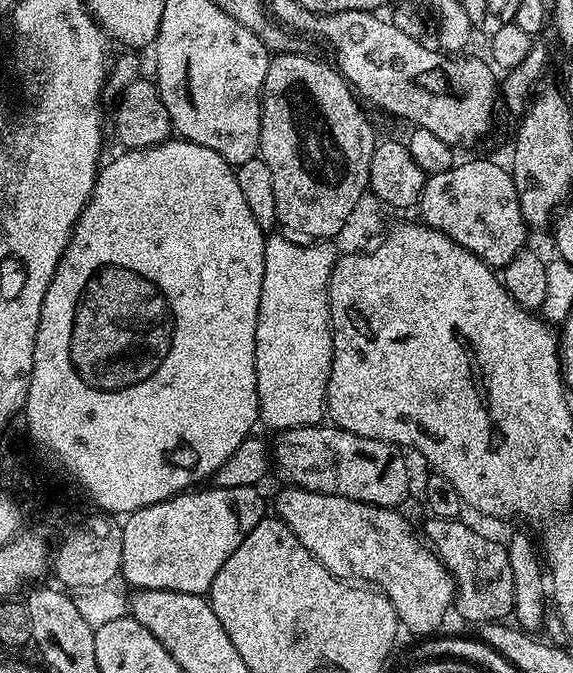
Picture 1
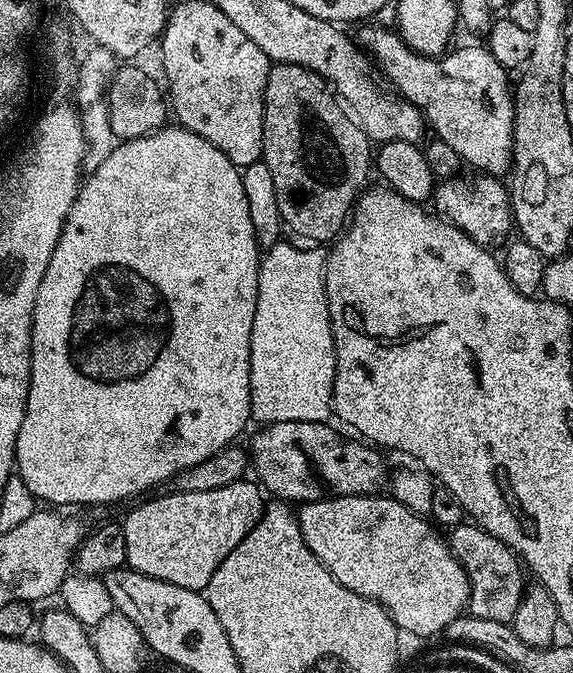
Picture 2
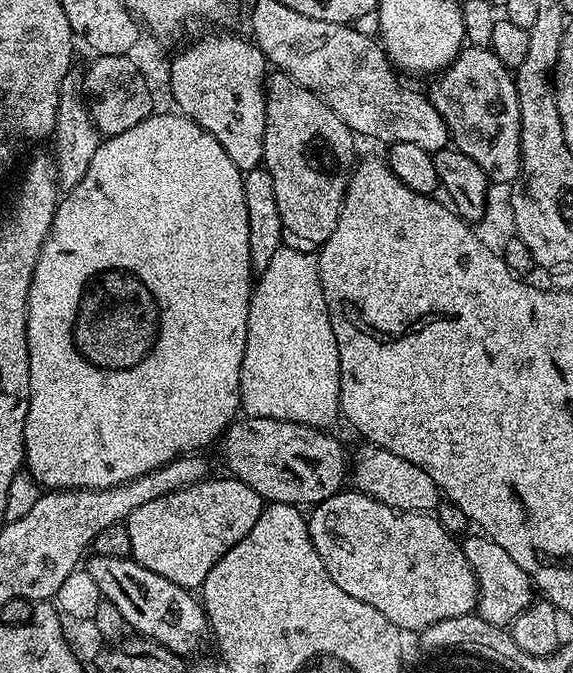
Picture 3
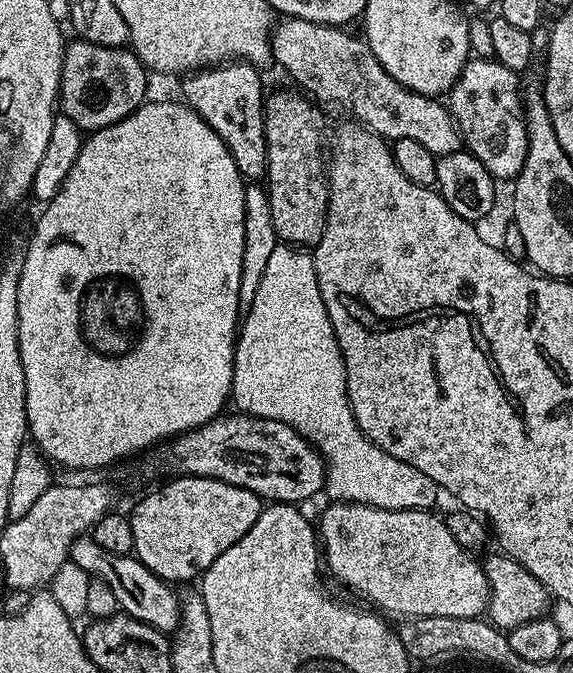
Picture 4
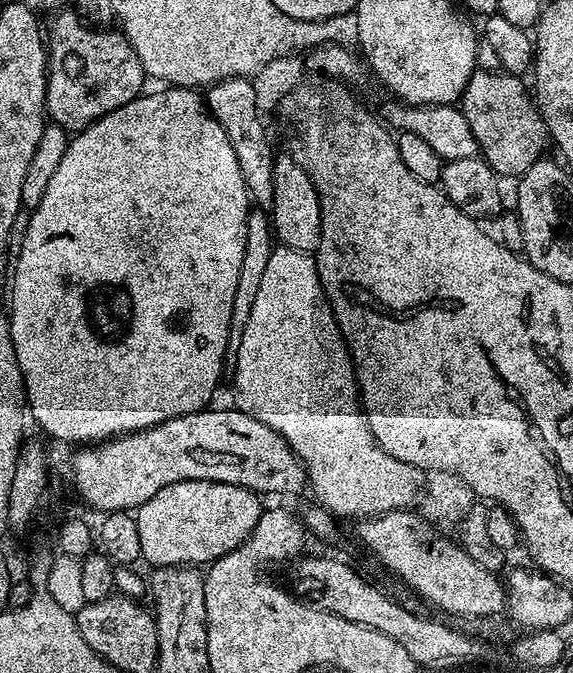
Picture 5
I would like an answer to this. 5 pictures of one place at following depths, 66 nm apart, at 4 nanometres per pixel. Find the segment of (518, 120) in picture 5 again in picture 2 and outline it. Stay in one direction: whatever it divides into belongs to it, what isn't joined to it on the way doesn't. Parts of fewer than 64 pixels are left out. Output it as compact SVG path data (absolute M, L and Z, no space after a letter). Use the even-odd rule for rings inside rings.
M364 28L360 36L358 35L358 43L374 61L375 67L384 71L385 78L393 84L391 87L395 95L408 100L418 111L423 112L431 131L432 128L436 131L435 139L446 142L465 165L477 168L477 173L486 176L507 177L513 165L515 102L514 88L510 82L508 85L509 73L506 69L495 60L494 54L490 54L487 46L480 45L479 48L476 44L470 45L469 48L460 48L457 52L449 50L439 58L419 56L400 39L399 31L389 28Z

